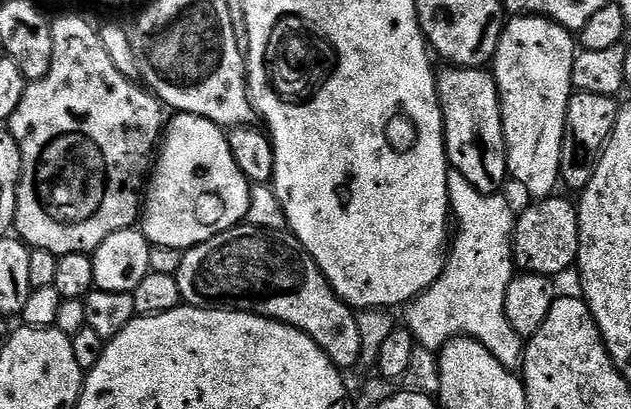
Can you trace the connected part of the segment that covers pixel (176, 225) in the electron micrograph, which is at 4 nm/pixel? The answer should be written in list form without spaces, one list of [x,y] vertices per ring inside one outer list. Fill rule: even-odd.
[[[187,112],[171,115],[164,128],[152,171],[148,176],[148,187],[144,192],[144,207],[140,213],[140,231],[155,248],[185,250],[208,242],[216,234],[236,228],[249,214],[251,184],[243,184],[246,175],[236,166],[232,158],[227,133],[218,134],[211,123]]]

